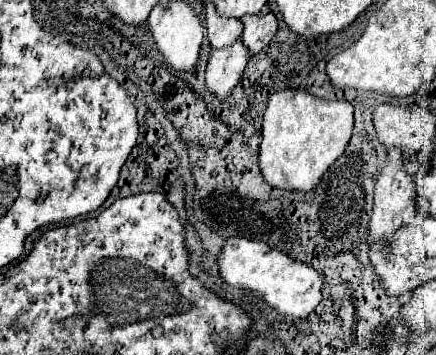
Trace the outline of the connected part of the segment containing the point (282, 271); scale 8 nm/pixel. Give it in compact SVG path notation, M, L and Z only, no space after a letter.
M239 237L229 239L219 255L219 273L229 285L257 293L259 299L263 299L283 315L307 317L323 301L323 273L307 267L297 259L291 259L289 255L261 241Z

